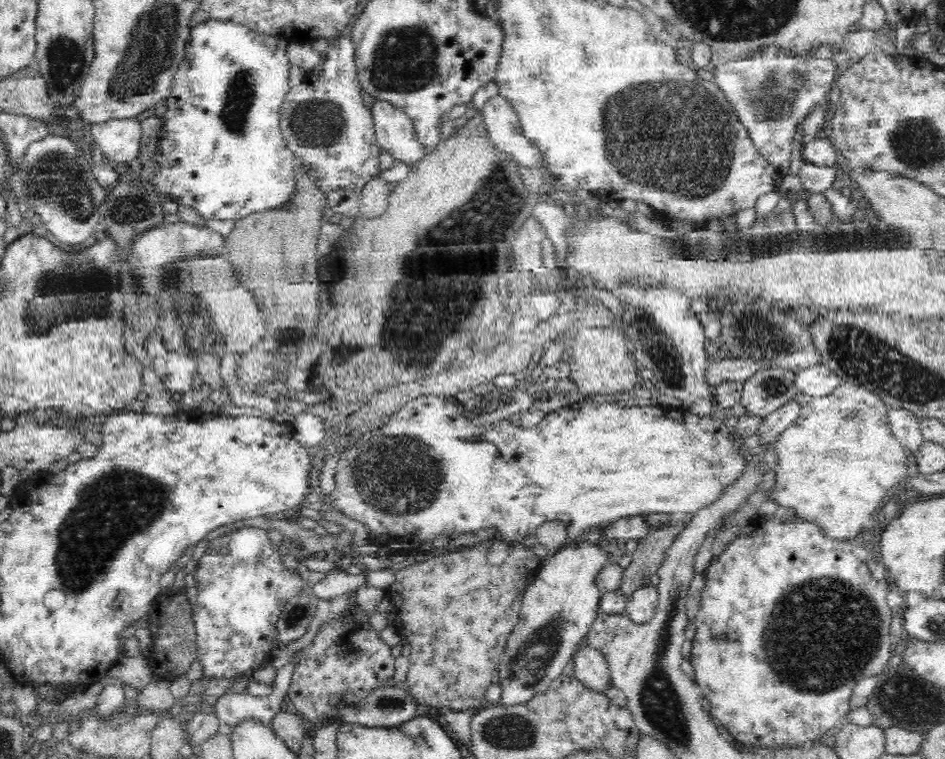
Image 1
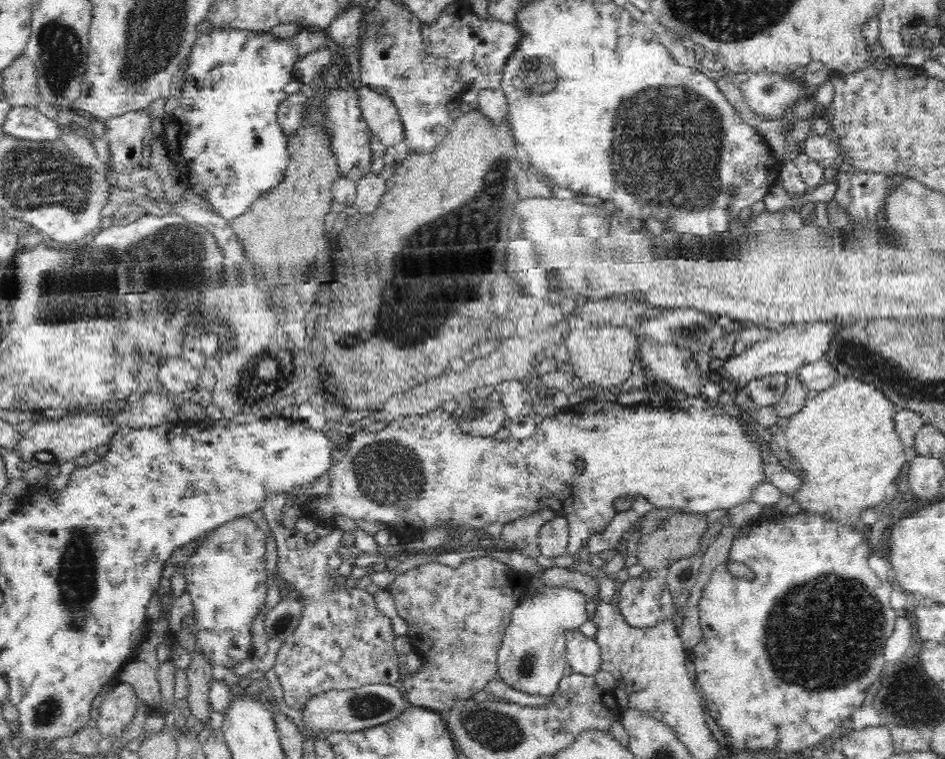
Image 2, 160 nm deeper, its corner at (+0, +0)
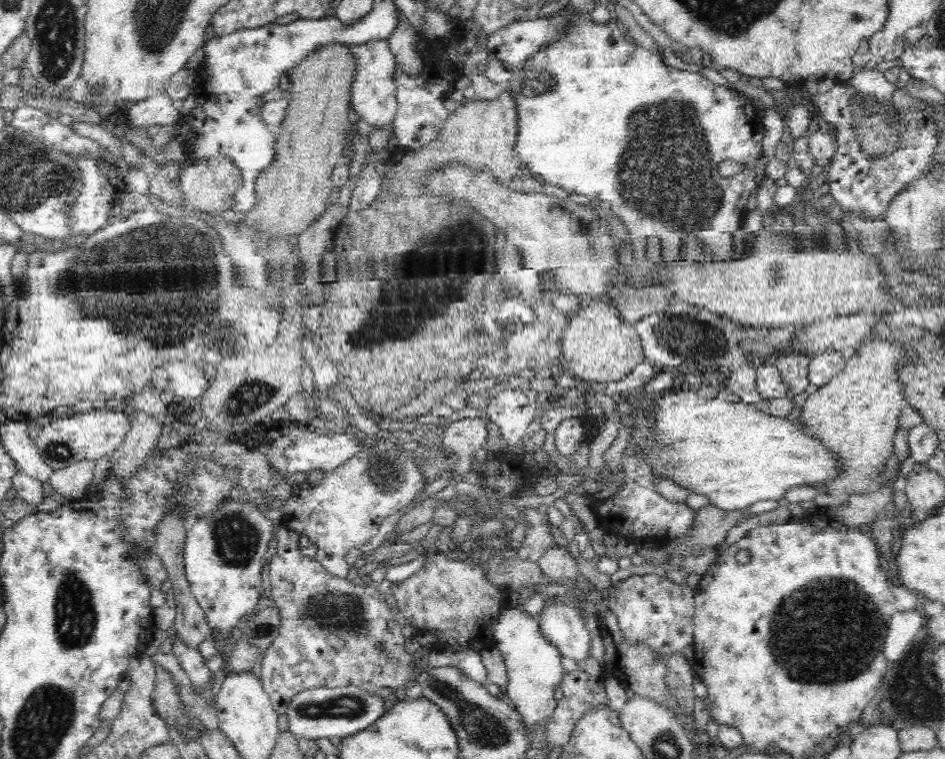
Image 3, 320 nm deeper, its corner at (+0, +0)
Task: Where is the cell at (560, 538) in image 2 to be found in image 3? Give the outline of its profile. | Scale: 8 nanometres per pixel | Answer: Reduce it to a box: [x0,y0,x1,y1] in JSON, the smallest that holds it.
[538,542,580,584]

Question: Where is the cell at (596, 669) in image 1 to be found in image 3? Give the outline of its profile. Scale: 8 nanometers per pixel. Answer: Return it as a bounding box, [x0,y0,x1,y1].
[540,599,591,668]

